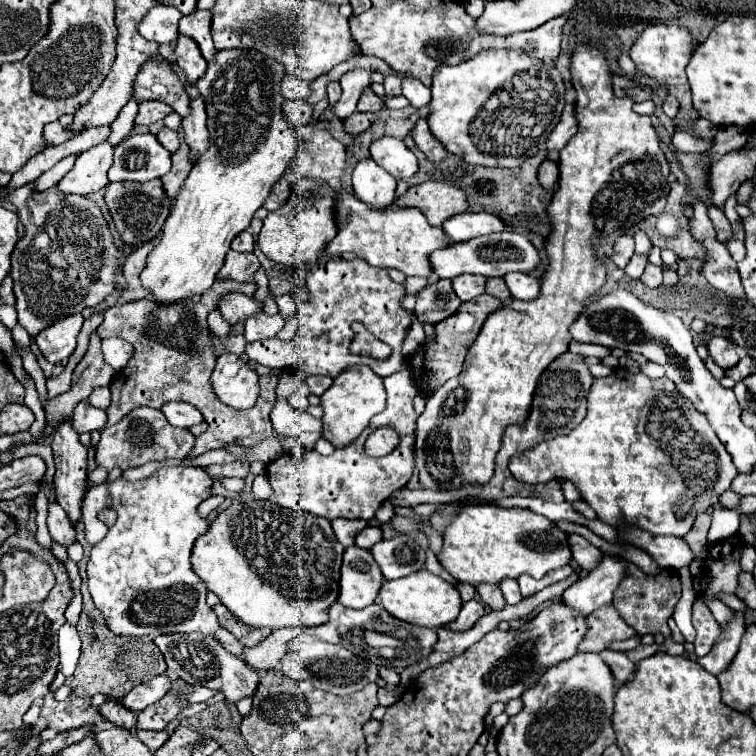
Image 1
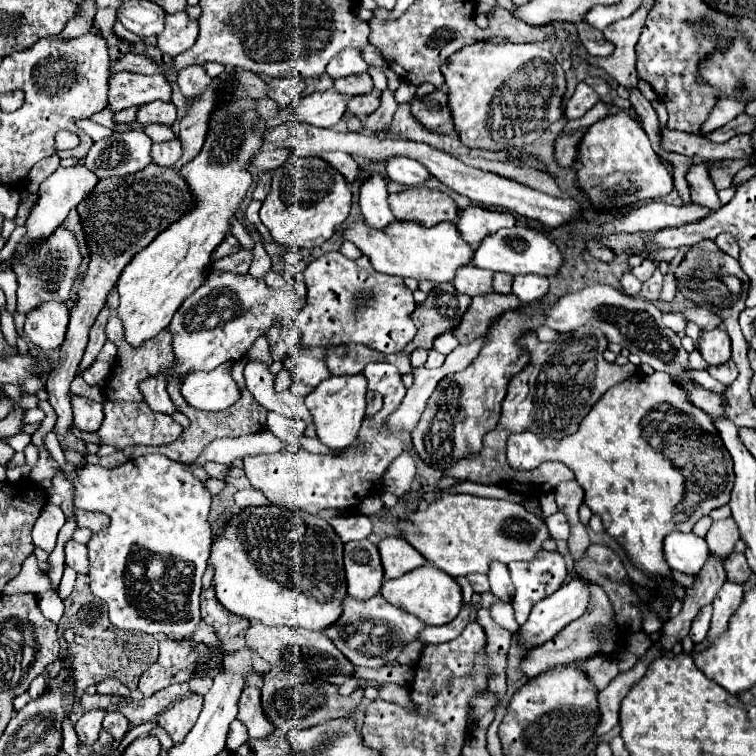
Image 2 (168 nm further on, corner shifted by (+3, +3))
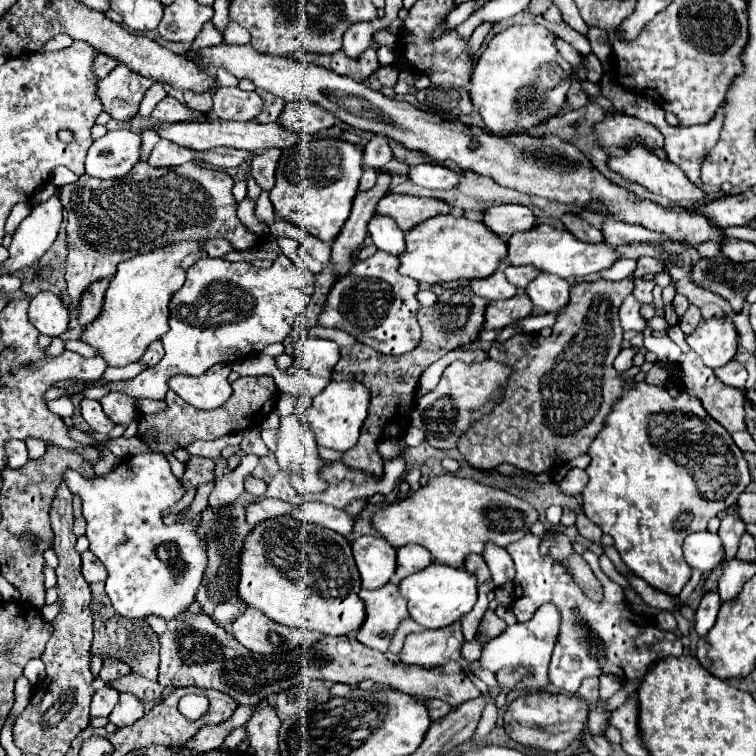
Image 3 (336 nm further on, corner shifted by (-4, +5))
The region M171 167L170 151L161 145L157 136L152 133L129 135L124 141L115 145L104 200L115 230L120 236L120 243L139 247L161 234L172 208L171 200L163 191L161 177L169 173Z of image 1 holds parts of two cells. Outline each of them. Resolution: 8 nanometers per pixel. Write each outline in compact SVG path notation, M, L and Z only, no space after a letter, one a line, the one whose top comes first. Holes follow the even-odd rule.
M129 135L115 145L108 177L109 182L153 181L164 177L171 167L170 151L160 144L156 135Z
M161 178L146 182L109 182L107 186L104 200L109 208L115 230L120 236L120 243L139 247L161 234L161 229L172 208L171 200L163 191Z

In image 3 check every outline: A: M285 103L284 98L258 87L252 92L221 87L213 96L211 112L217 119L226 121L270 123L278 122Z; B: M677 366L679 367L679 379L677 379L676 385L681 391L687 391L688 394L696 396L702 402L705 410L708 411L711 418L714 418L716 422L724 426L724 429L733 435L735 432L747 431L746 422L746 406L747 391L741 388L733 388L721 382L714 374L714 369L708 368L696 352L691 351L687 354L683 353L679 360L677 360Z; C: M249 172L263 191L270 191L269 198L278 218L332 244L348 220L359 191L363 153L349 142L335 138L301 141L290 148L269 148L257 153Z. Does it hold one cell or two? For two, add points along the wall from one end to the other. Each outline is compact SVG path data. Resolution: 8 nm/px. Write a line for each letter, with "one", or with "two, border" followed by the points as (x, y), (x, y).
A: two, border (254, 91), (263, 100), (263, 106), (253, 118), (254, 120)
B: one
C: two, border (281, 149), (274, 171), (274, 183), (271, 191)

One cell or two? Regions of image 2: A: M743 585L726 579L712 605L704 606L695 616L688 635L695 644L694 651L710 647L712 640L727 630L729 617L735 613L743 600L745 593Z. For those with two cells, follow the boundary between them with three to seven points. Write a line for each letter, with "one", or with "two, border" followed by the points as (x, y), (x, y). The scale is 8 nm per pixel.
A: two, border (712, 605), (706, 637), (695, 645)

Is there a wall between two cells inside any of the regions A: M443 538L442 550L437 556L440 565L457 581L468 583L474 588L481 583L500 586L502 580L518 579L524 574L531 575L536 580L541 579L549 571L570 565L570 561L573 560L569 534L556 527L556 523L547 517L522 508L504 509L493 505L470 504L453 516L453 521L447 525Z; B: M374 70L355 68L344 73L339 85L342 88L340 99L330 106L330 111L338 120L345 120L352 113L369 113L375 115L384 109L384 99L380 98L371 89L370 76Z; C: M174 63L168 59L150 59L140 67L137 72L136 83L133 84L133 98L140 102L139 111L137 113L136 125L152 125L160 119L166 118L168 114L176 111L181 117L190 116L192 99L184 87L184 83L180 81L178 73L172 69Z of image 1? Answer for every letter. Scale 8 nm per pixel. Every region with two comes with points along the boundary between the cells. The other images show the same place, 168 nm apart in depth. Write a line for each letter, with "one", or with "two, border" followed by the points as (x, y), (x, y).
A: one
B: two, border (370, 87), (368, 86), (359, 97), (356, 104), (357, 111)
C: two, border (141, 102), (143, 100), (159, 99), (173, 110)

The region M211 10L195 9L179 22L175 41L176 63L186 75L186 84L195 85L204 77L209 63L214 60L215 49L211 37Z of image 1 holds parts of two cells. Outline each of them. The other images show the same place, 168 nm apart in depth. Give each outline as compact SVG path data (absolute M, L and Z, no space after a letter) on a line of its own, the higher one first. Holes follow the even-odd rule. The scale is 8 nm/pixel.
M196 8L190 15L183 16L179 22L179 34L191 38L198 44L198 48L208 64L214 60L217 50L211 37L211 17L211 10Z
M182 34L177 35L175 41L176 63L178 67L184 71L186 75L186 84L195 85L204 77L205 71L208 69L208 61L202 56L198 44L191 38Z

